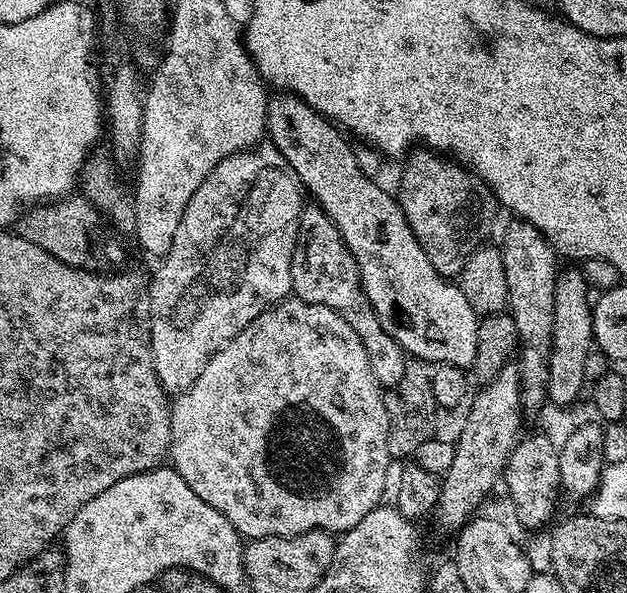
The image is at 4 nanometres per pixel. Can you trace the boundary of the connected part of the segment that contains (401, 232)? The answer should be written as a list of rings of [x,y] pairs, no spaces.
[[[288,91],[274,92],[268,98],[265,132],[272,148],[281,152],[283,159],[301,182],[302,190],[317,200],[314,202],[337,228],[343,243],[349,248],[353,262],[357,265],[357,274],[361,277],[361,290],[365,292],[373,314],[377,316],[387,335],[391,335],[391,339],[395,339],[410,358],[418,357],[421,361],[430,361],[430,366],[433,367],[456,365],[462,371],[468,370],[475,359],[479,314],[462,295],[460,288],[454,282],[453,285],[449,282],[452,280],[438,273],[427,259],[423,247],[419,247],[403,215],[398,198],[394,194],[392,197],[387,190],[380,189],[373,182],[372,176],[362,172],[354,148],[350,148],[345,142],[346,134],[332,120],[316,113],[302,97]]]

